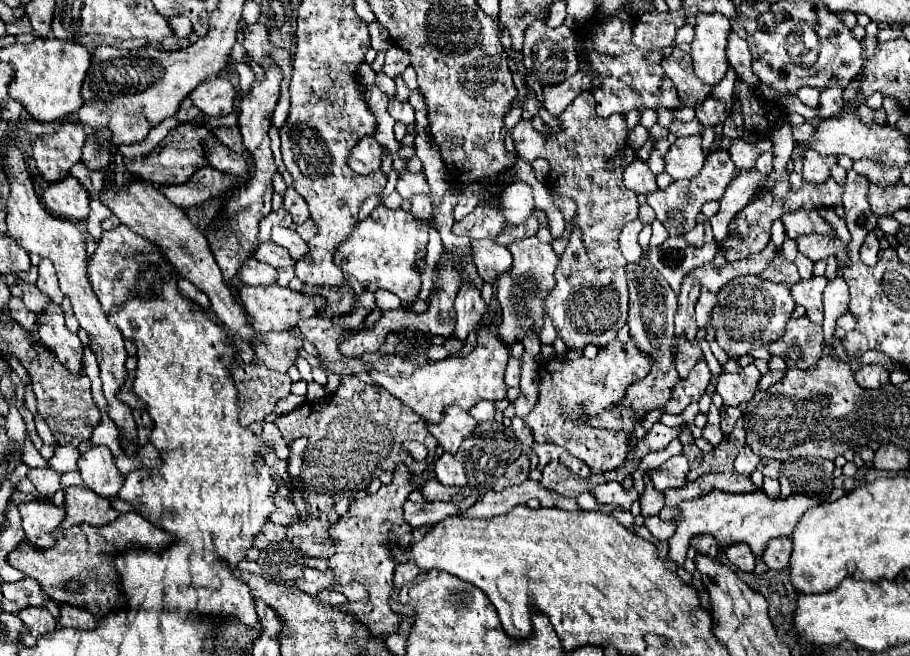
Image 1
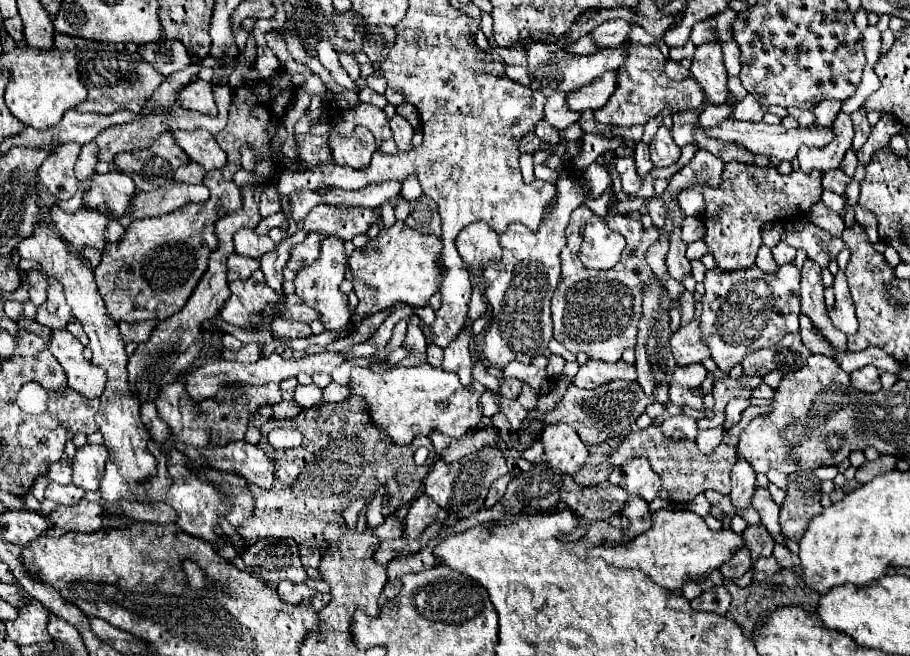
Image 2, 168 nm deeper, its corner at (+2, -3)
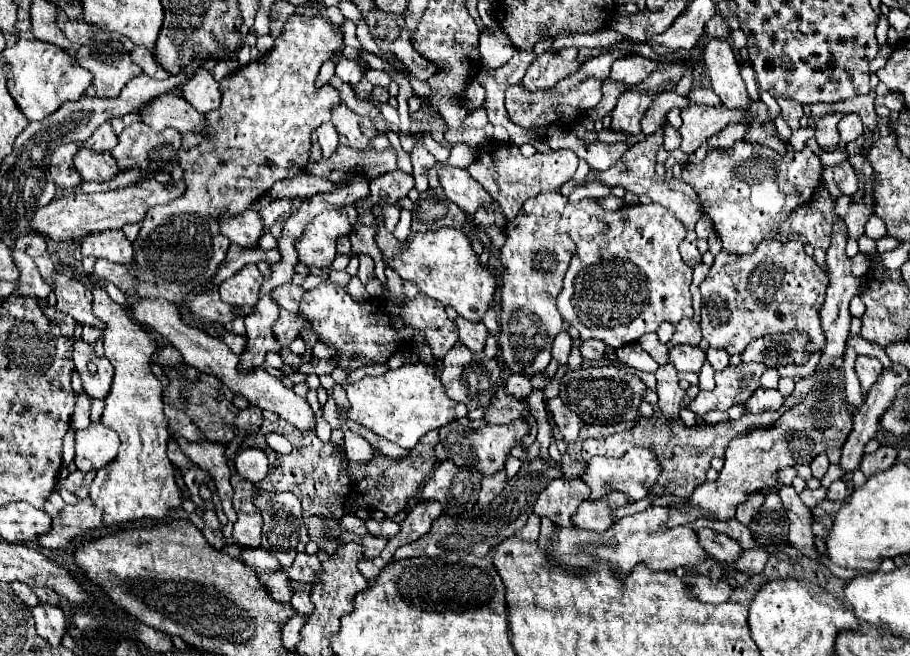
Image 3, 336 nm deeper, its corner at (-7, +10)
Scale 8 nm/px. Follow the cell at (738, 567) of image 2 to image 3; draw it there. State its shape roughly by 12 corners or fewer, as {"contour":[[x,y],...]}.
{"contour":[[699,529],[697,537],[709,557],[733,563],[743,551],[735,539]]}

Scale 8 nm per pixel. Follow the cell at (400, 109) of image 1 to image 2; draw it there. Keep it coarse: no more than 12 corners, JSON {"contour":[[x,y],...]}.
{"contour":[[400,114],[388,118],[400,152],[412,148],[414,128]]}

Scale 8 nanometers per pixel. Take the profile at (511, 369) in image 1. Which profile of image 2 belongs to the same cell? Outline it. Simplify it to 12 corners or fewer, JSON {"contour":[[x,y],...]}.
{"contour":[[504,378],[500,394],[510,400],[520,394],[518,378]]}

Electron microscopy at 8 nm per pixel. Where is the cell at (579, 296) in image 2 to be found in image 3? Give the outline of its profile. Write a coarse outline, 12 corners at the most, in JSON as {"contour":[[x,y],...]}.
{"contour":[[655,203],[565,207],[557,297],[619,349],[693,317],[687,231]]}

